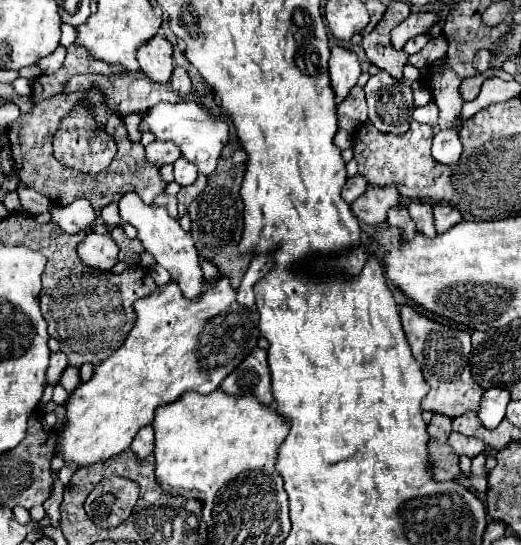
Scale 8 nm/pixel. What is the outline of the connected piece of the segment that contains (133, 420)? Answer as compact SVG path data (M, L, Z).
M223 276L215 284L205 286L195 302L183 298L179 286L169 282L163 288L157 288L153 294L139 298L133 308L137 320L123 346L117 348L103 364L99 364L91 380L81 382L65 402L65 424L55 440L55 454L61 454L65 464L87 468L121 454L129 448L139 428L151 424L157 406L175 402L189 390L199 394L213 392L223 378L251 352L251 348L255 348L255 334L259 338L259 328L255 326L257 310L239 306L235 300L235 290L231 290L231 284Z

